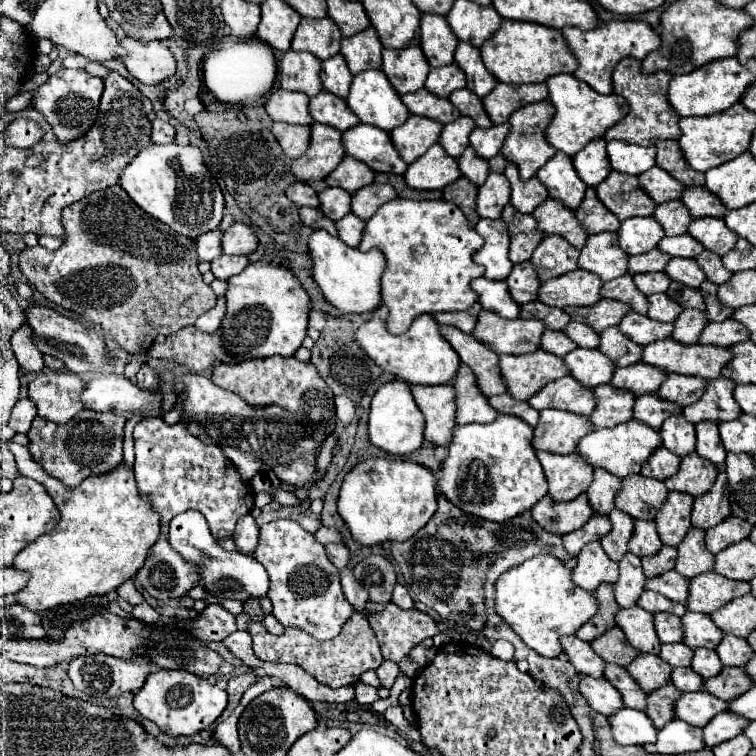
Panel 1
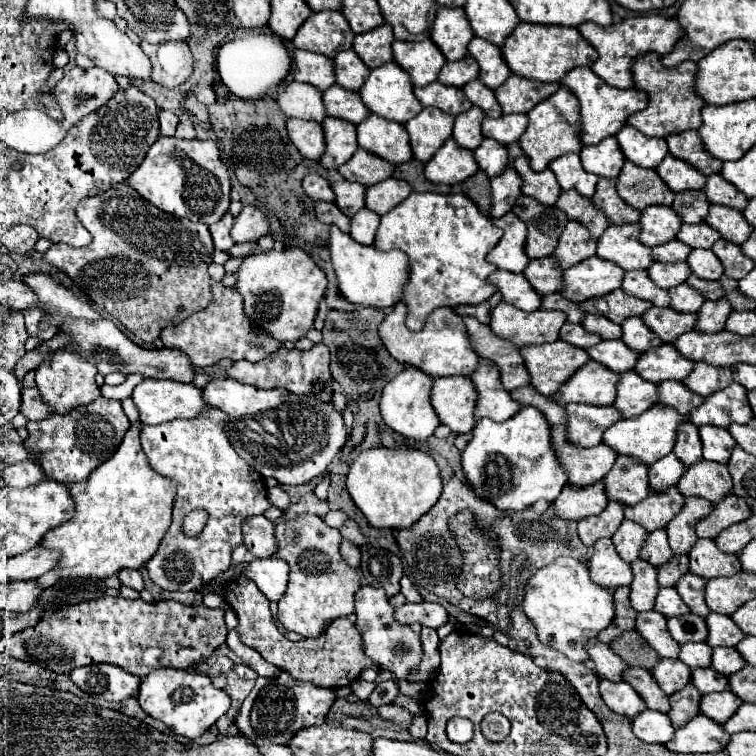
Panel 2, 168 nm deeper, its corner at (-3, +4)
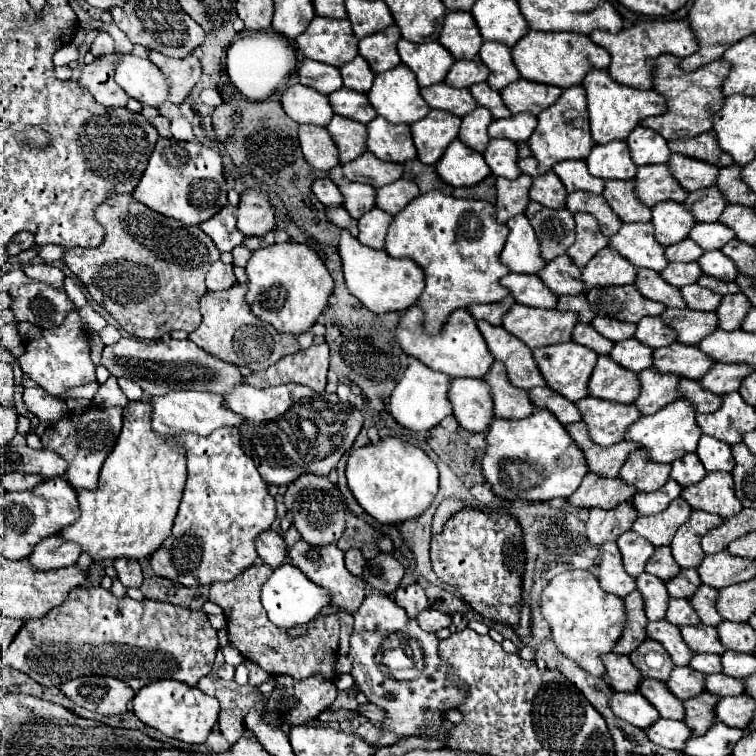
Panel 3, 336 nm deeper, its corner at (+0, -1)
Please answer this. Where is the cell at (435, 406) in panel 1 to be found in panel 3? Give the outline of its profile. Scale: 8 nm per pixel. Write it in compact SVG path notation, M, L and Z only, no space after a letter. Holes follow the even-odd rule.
M454 378L450 402L460 426L468 432L486 432L494 420L490 386L482 378Z

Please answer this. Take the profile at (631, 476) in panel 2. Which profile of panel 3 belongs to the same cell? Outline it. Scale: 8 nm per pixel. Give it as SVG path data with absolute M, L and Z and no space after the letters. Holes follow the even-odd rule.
M638 448L630 454L620 470L620 478L626 484L636 486L638 492L654 492L666 484L672 464L658 464L648 456L648 450Z

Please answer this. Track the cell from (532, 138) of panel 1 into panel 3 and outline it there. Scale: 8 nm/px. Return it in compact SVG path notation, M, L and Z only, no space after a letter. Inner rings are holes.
M582 86L566 88L556 104L538 114L538 126L528 144L534 158L538 160L538 170L542 170L542 174L550 172L552 166L562 160L586 160L594 146L594 140L590 138L590 122L586 118L586 90Z

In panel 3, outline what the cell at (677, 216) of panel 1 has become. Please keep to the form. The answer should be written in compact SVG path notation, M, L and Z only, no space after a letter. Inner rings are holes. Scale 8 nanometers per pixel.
M708 186L702 190L690 192L684 204L688 206L688 210L692 210L698 222L714 222L720 218L722 210L728 206L728 200L722 196L718 186Z

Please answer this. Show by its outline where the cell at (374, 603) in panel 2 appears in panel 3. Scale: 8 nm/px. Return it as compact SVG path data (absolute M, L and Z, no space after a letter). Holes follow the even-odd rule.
M370 594L364 598L362 606L354 614L354 632L350 636L348 660L352 662L354 686L368 698L370 704L376 704L386 718L380 722L380 728L394 732L398 738L432 738L444 722L444 712L458 708L466 696L468 688L456 674L450 672L450 666L438 654L438 638L432 632L426 632L418 626L414 618L408 618L406 610L400 608L394 600L384 594ZM390 632L402 632L420 642L424 652L424 668L420 678L410 682L398 682L380 670L382 642Z

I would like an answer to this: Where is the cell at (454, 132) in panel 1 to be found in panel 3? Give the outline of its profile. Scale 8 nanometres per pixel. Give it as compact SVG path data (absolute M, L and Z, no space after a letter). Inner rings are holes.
M476 108L474 112L466 114L462 118L462 128L460 128L460 140L470 146L476 152L484 152L490 136L488 136L488 126L492 122L492 114L488 108Z

